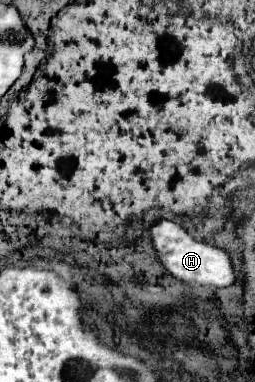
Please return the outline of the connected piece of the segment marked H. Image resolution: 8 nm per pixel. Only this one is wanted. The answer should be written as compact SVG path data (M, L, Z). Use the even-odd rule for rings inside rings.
M157 220L149 228L149 238L151 246L155 250L157 262L179 282L189 284L189 286L229 286L235 280L235 270L231 266L231 258L227 256L225 250L215 248L211 244L205 244L203 240L191 238L179 224L171 220Z

